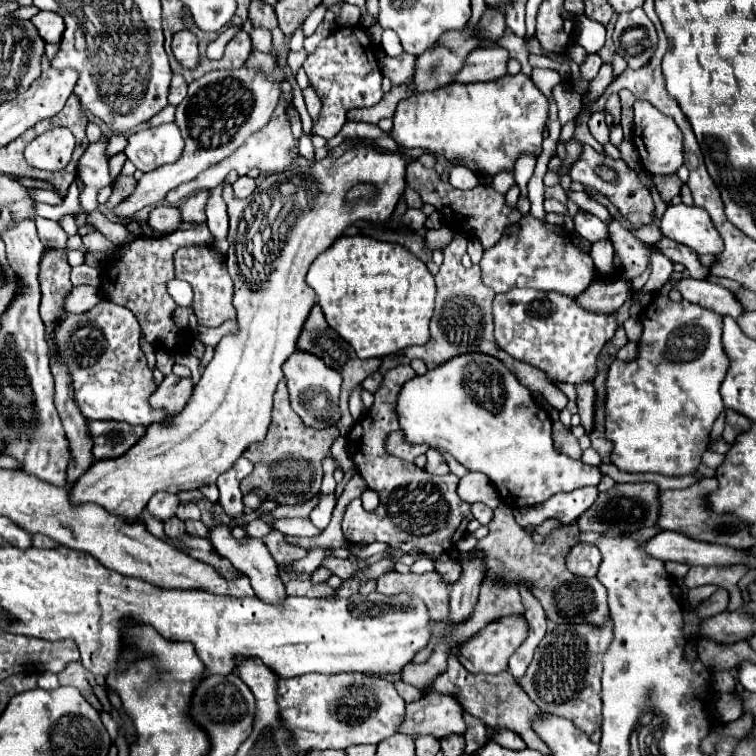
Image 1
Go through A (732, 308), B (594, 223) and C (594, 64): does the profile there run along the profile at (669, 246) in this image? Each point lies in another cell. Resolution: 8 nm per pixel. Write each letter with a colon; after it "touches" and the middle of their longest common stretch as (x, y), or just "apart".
A: touches (696, 278)
B: apart
C: apart

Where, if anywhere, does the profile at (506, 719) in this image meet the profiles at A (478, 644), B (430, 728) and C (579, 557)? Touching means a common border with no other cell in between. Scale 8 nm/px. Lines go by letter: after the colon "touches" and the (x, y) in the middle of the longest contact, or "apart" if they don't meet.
A: touches (473, 672)
B: touches (451, 695)
C: apart

